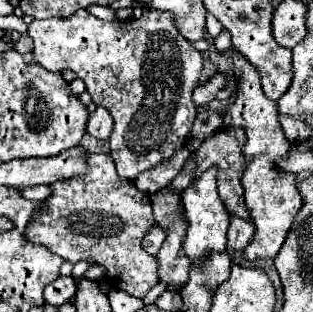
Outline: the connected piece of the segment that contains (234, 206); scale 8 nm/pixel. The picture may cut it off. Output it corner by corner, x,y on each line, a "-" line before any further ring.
222,127
218,133
206,137
200,147
196,149
194,157
190,157
194,163
196,163
196,169
194,169
194,179
200,177
206,169
210,167
218,167
218,189
222,189
222,201
228,209
228,213
240,217
240,219
246,219
250,221
250,211
244,203
244,187
242,187
242,173
246,169
246,157
242,153
242,147
246,143
246,135
244,135
244,129
242,127

